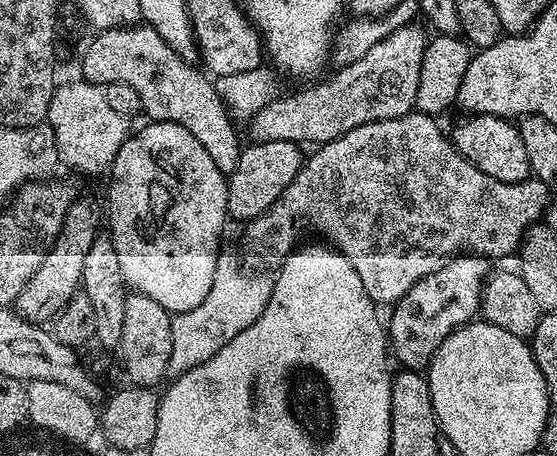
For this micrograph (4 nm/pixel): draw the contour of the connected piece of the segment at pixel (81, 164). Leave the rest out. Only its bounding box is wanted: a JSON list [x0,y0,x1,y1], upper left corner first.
[47,80,130,174]

